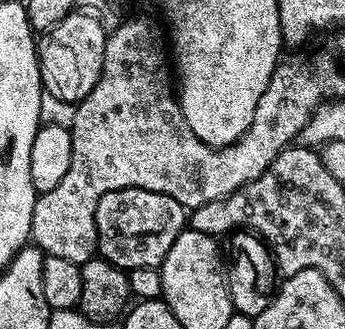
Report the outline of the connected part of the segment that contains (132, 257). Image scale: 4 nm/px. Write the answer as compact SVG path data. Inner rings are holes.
M127 188L107 192L97 205L97 244L100 257L112 266L128 272L137 266L153 266L164 255L170 241L169 229L186 229L187 211L184 206L166 194L151 192L143 188Z

